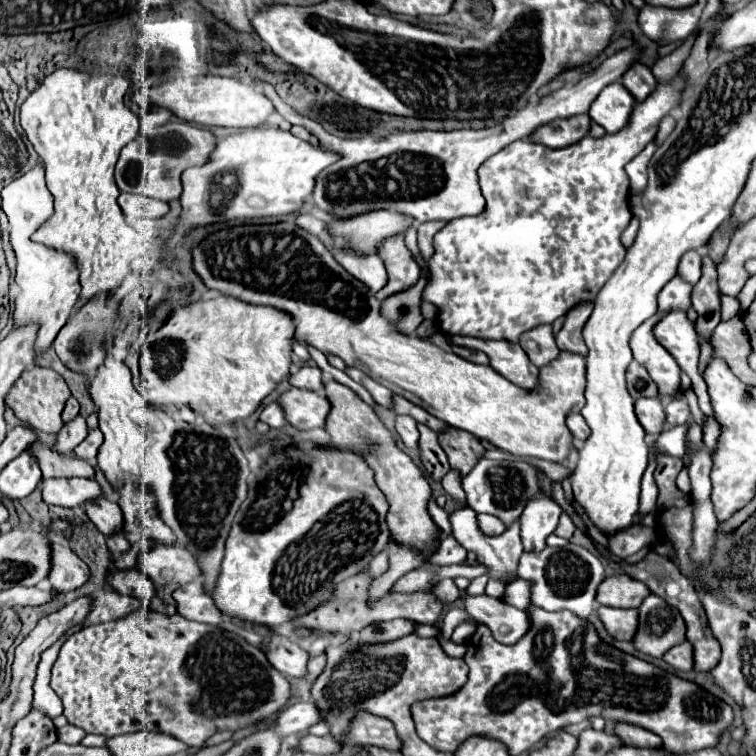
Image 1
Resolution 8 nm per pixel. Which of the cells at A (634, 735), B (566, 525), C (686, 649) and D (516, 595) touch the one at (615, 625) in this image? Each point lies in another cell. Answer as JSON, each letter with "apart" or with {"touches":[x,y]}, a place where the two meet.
{"A":"apart","B":"apart","C":"apart","D":"apart"}

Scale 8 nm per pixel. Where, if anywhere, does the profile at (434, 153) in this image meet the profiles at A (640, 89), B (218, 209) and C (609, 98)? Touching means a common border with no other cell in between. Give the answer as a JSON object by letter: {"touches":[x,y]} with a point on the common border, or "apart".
{"A":{"touches":[628,69]},"B":{"touches":[326,166]},"C":{"touches":[600,92]}}

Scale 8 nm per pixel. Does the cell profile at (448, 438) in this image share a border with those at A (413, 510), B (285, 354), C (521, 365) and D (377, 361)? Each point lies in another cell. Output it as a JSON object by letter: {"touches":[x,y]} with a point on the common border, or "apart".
{"A":"apart","B":"apart","C":"apart","D":{"touches":[466,431]}}

